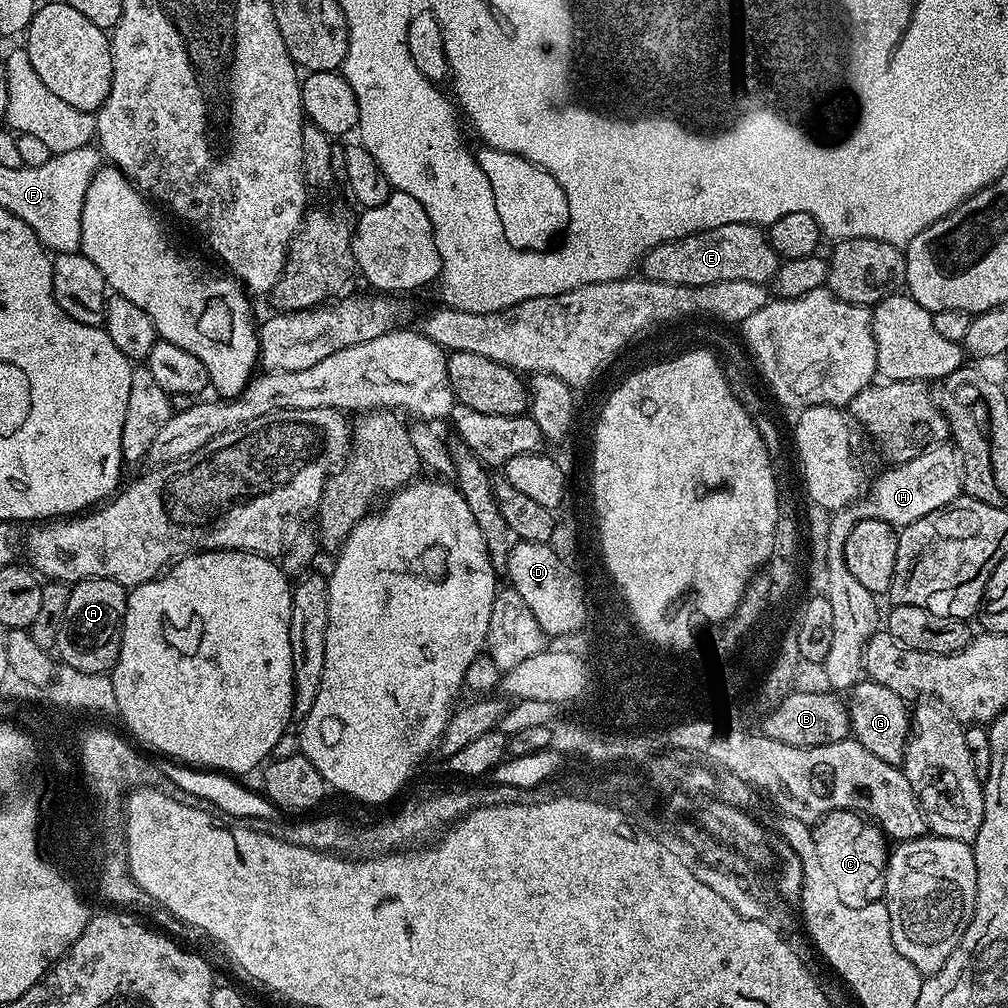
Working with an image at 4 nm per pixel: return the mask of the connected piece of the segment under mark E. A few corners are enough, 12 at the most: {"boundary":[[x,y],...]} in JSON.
{"boundary":[[734,222],[659,244],[642,276],[691,288],[767,285],[781,257]]}

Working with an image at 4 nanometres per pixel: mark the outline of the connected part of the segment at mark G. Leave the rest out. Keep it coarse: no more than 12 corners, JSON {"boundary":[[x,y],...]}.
{"boundary":[[864,678],[847,697],[851,735],[900,766],[909,701]]}

